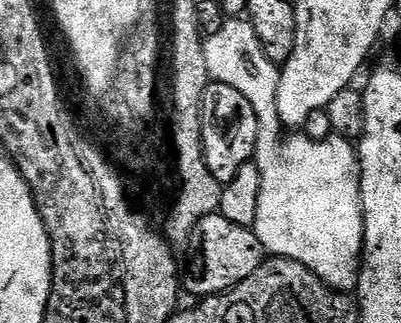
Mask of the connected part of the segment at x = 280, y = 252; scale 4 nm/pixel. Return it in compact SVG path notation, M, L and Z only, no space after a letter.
M228 18L222 30L205 40L209 78L216 84L231 86L239 91L255 110L259 123L255 163L261 172L263 187L259 191L259 215L253 224L262 250L275 257L286 257L303 263L330 289L352 294L357 288L357 275L361 271L361 250L365 247L365 224L361 210L361 166L354 142L344 137L331 136L326 141L313 141L304 135L283 137L284 125L278 117L278 87L280 68L267 59L255 29L244 18Z

